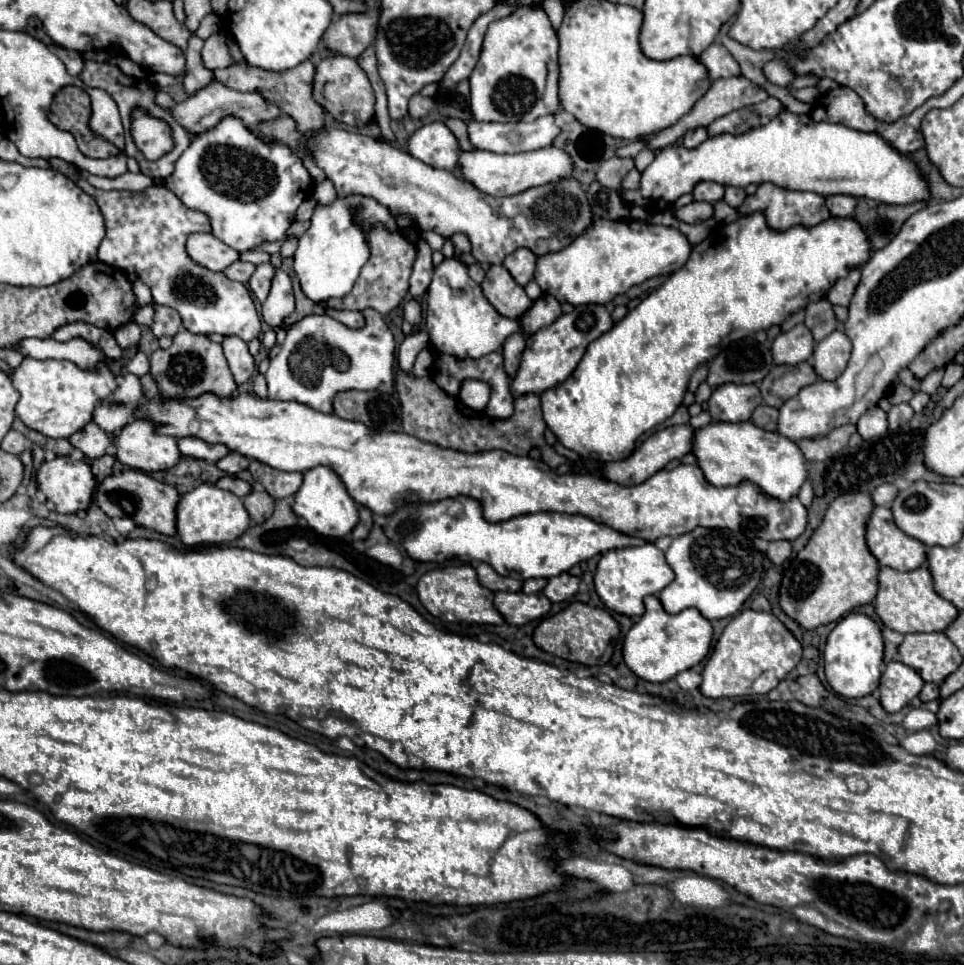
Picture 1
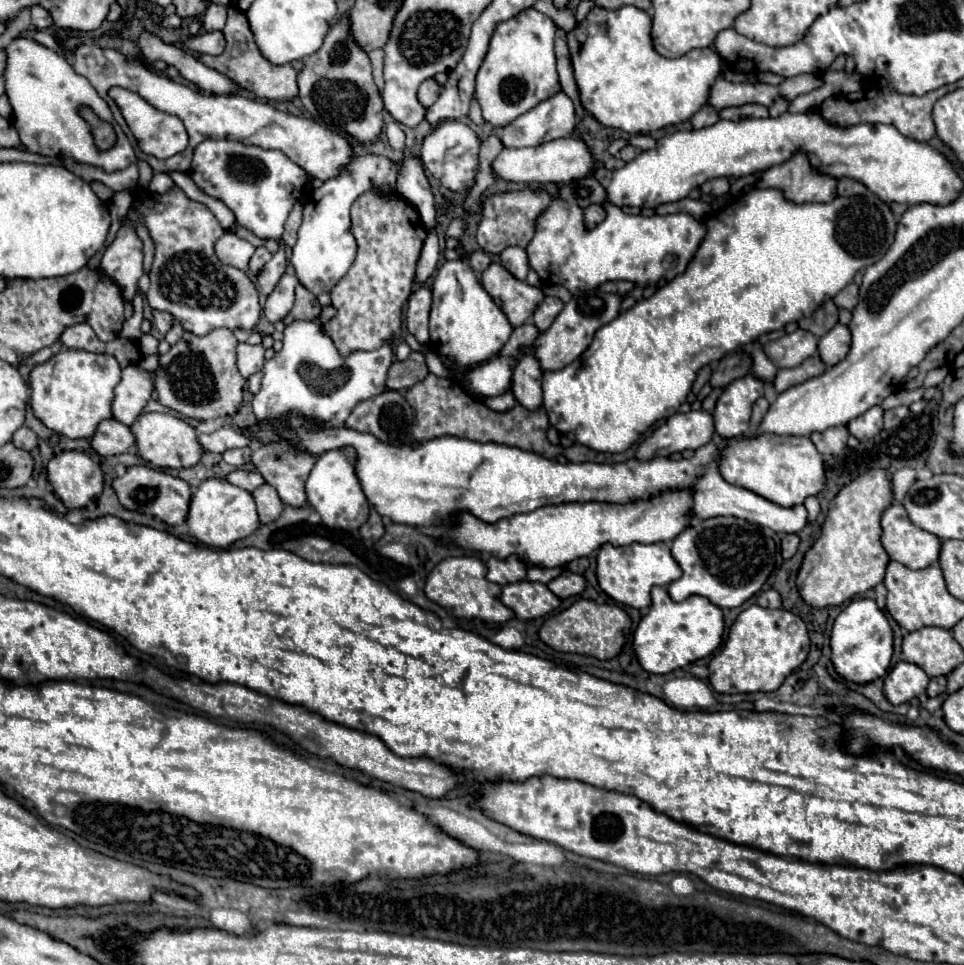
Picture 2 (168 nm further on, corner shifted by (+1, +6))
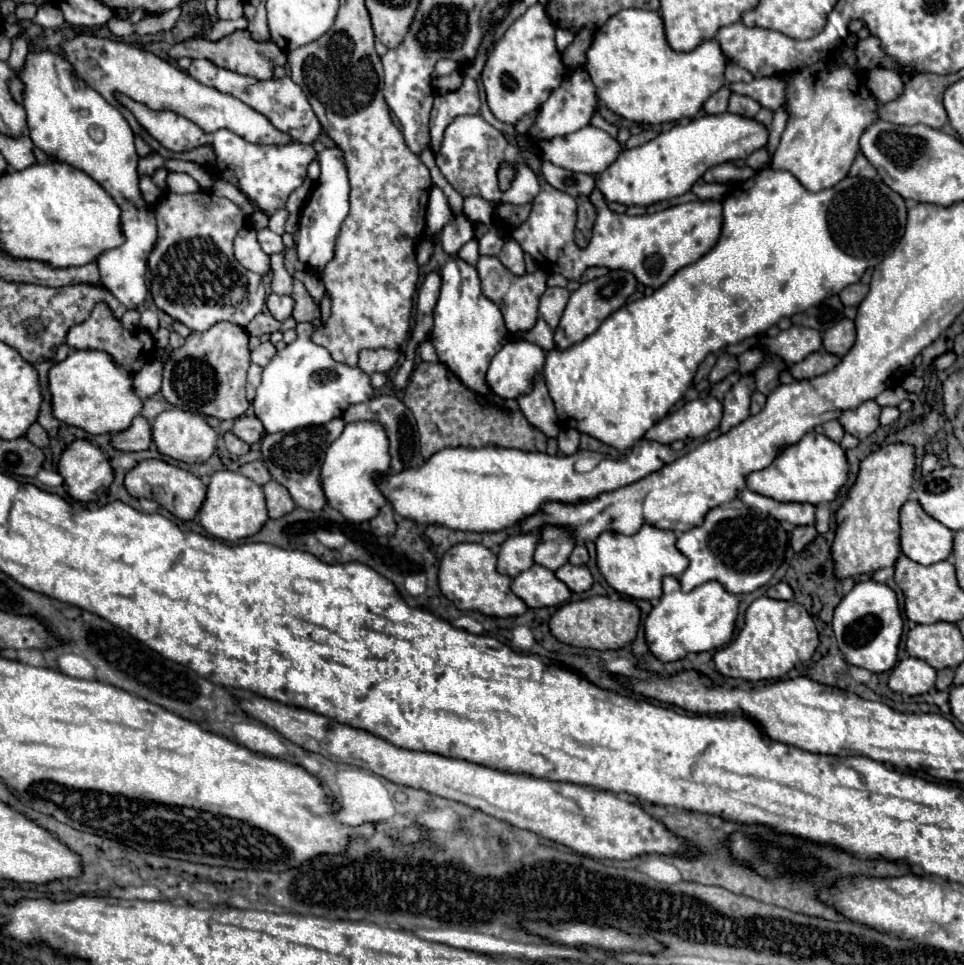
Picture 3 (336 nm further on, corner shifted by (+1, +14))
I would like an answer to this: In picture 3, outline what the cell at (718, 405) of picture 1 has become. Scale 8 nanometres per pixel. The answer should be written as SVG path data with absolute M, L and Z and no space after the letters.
M742 376L738 384L732 386L732 390L722 400L724 418L720 424L720 432L728 432L730 428L734 428L736 424L740 424L750 416L748 408L750 408L750 396L754 390L756 390L756 384L752 376Z

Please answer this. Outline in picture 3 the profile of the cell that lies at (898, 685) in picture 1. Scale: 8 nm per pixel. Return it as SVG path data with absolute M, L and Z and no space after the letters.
M908 656L900 660L892 670L888 686L898 694L918 696L934 688L934 682L936 682L936 670L924 660Z

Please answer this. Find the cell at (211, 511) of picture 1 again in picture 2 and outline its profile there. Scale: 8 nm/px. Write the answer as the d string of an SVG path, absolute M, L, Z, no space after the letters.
M204 480L194 492L190 500L190 510L188 510L188 534L208 546L216 548L228 548L240 538L250 536L258 526L258 514L256 514L256 504L250 492L226 482L226 480Z

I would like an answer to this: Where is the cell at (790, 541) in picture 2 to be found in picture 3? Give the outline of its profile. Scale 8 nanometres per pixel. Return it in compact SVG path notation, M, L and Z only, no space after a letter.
M798 526L798 528L794 528L792 538L790 538L792 548L794 548L796 552L800 552L804 546L808 546L810 542L814 542L816 536L818 536L818 532L816 532L814 526Z

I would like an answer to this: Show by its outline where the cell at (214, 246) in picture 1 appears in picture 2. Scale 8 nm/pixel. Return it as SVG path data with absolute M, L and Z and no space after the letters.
M226 232L214 244L214 252L216 252L216 256L222 264L240 268L244 272L248 272L248 260L252 258L254 250L256 248L248 240L242 240L242 238L238 238L236 234L230 234L230 232Z

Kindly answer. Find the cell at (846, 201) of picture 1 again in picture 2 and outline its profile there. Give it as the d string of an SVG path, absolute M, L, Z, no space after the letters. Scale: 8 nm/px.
M848 178L838 180L838 196L860 196L864 192L866 188L856 180L848 180Z

